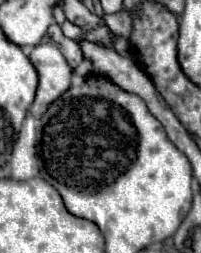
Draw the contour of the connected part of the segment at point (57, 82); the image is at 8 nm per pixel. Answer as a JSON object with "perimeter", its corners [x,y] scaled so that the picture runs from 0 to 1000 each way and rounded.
{"perimeter":[[[279,174],[169,182],[149,245],[169,253],[199,308],[179,395],[149,419],[149,451],[199,466],[229,443],[229,419],[249,419],[249,403],[269,403],[269,387],[289,387],[289,372],[308,372],[308,356],[348,340],[358,269]]]}

